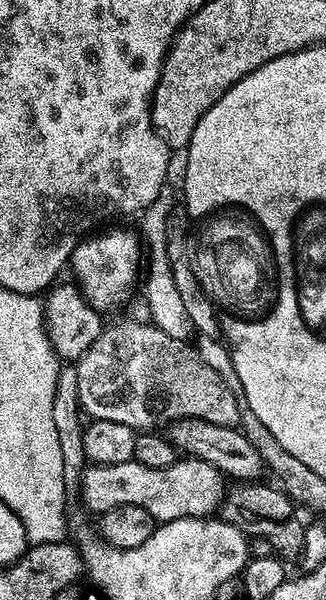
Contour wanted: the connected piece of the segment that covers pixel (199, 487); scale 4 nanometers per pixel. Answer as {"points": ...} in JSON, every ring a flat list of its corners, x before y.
{"points":[[188,457,178,458,163,469,151,469,151,465,139,465,132,461,119,465,89,465,79,480,81,493,94,513,115,509,119,505,139,505,139,509,147,509,158,524,212,516,225,502,225,483,226,476,219,469,202,459]]}

